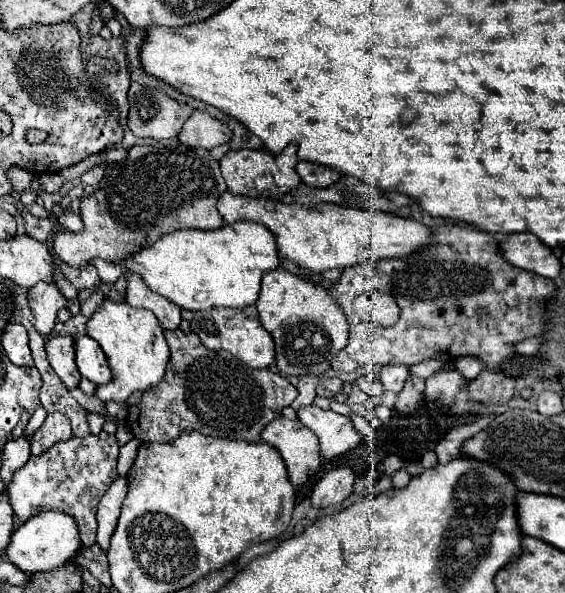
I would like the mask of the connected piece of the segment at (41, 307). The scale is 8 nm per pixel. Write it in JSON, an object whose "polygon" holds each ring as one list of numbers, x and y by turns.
{"polygon":[[37,283,35,287,31,287,27,291,27,299,33,311,33,325,35,329,47,337,53,327,55,327,55,319,59,309,67,307,69,299,65,299,59,289,55,287,55,283]]}

